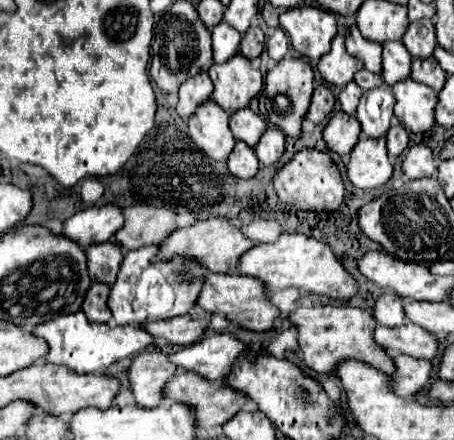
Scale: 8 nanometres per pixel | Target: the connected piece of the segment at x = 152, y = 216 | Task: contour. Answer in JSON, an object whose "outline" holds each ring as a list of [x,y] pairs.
{"outline":[[[136,204],[124,208],[124,216],[126,224],[116,232],[116,242],[128,250],[144,244],[162,244],[178,228],[176,212],[168,206]]]}

